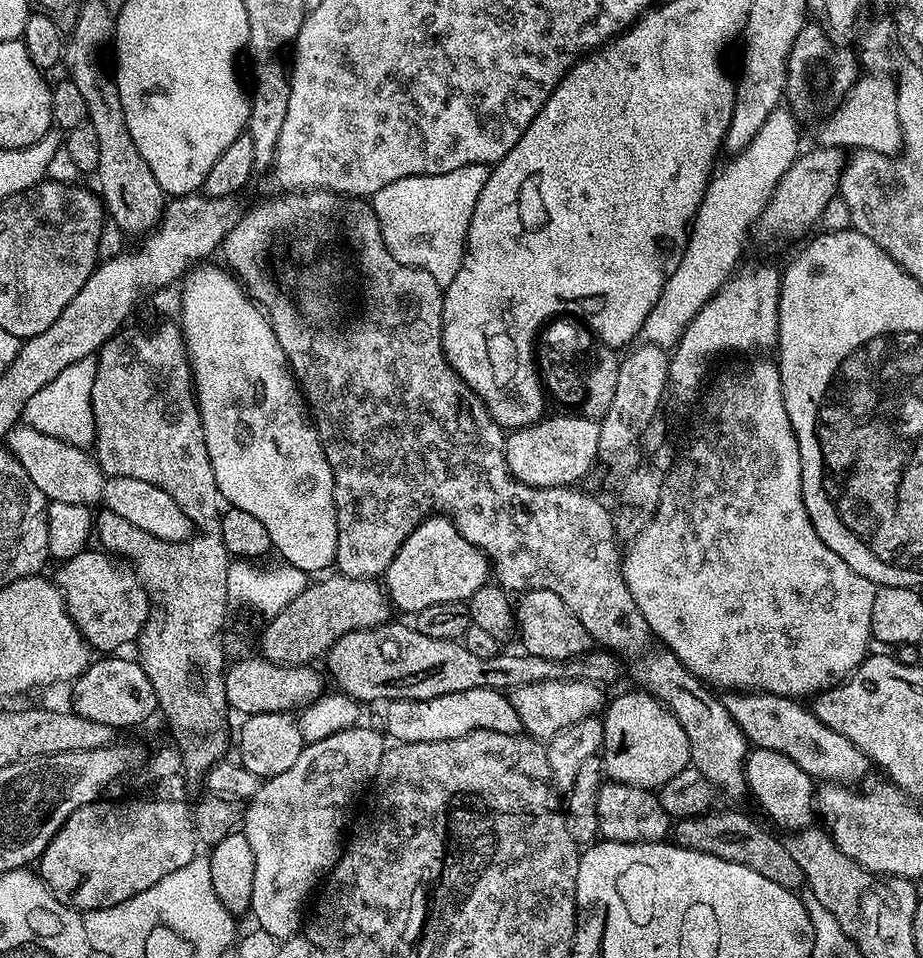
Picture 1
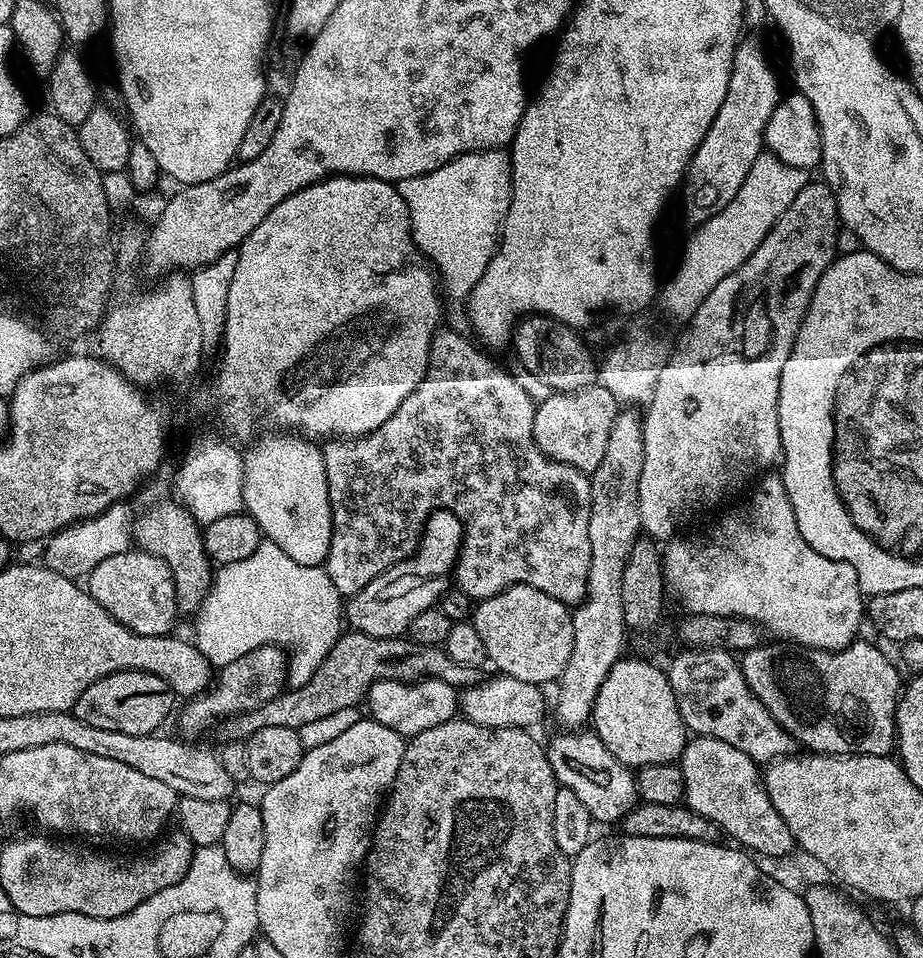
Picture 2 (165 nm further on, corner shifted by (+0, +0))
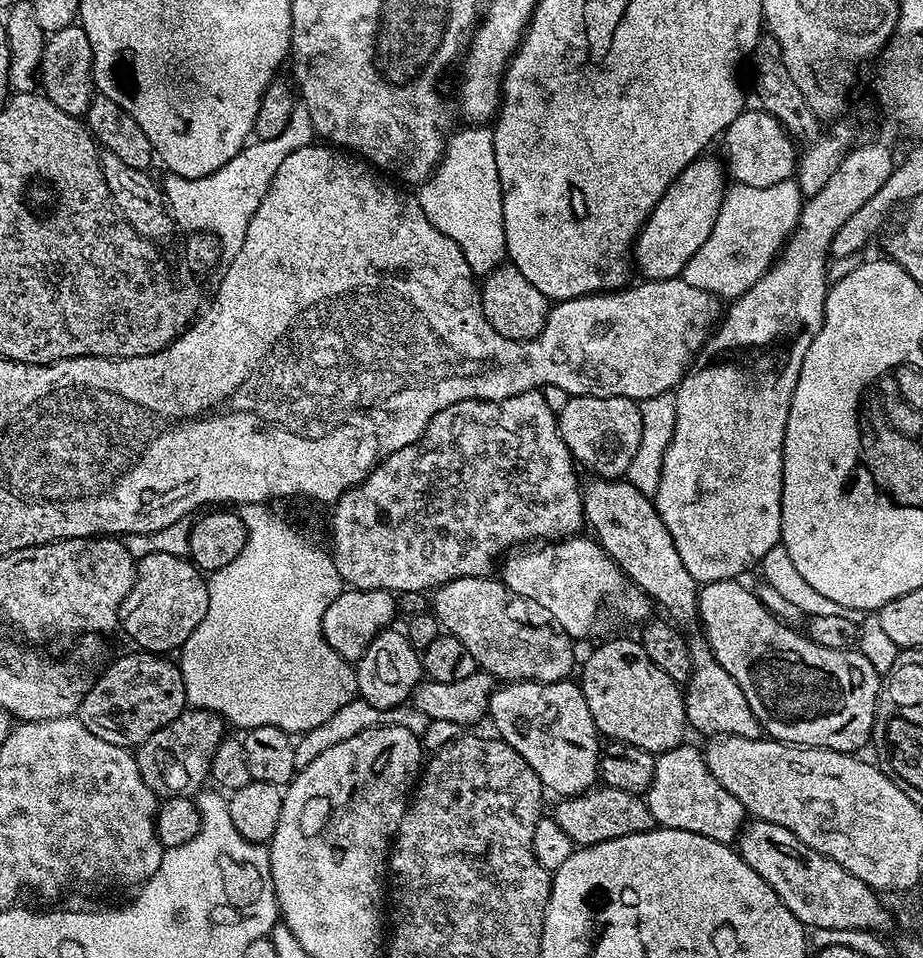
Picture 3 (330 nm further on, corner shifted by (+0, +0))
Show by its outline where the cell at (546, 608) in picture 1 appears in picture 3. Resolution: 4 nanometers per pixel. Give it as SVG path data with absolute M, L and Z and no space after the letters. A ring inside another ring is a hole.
M463 576L457 580L446 582L442 587L435 589L434 595L430 600L430 608L437 620L440 621L440 627L445 633L454 638L458 638L458 642L462 642L462 646L466 646L466 650L470 650L470 654L474 654L474 662L477 669L489 672L493 678L500 682L511 682L513 680L533 680L534 682L558 682L559 680L567 680L573 675L572 673L572 644L573 641L566 633L560 631L559 628L548 624L527 624L524 620L516 620L520 616L520 612L516 608L512 608L512 603L517 603L518 598L505 586L504 581L492 576Z

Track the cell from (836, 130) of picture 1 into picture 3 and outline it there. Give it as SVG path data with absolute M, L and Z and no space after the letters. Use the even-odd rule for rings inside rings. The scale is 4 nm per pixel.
M755 111L740 112L738 118L734 118L734 122L730 122L728 129L722 133L727 175L735 183L746 186L774 186L783 180L793 179L798 165L797 145L783 125L770 113Z

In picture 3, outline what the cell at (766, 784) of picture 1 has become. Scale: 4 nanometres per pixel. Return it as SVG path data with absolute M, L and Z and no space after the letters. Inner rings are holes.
M685 742L656 756L654 778L650 782L646 799L650 814L654 814L661 828L686 830L690 834L702 834L719 844L731 845L739 837L745 823L746 813L742 802L714 778L704 761L703 751L691 748Z

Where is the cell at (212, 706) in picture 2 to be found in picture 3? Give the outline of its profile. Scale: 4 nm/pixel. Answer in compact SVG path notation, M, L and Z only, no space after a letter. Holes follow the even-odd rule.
M188 706L178 714L178 718L174 718L174 722L166 722L166 726L162 726L162 730L154 730L154 734L150 734L150 738L146 738L146 742L138 745L134 752L136 765L146 786L150 786L150 790L154 790L157 797L160 798L195 797L205 787L204 779L206 781L209 779L215 751L218 750L219 744L226 739L224 728L226 729L226 721L219 712Z

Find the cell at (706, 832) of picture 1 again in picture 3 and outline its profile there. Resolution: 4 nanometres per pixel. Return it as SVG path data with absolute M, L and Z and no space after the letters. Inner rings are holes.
M597 786L577 796L570 796L559 801L554 818L566 834L570 834L573 845L587 846L598 842L610 842L614 838L626 838L630 834L651 832L657 827L654 814L650 814L648 801L643 795Z

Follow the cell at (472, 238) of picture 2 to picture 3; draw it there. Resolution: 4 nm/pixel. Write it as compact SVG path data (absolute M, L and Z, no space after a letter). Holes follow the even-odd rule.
M464 126L461 132L453 131L446 141L440 165L418 188L426 218L462 250L473 274L493 272L505 263L503 197L498 162L494 162L492 128L488 126Z

